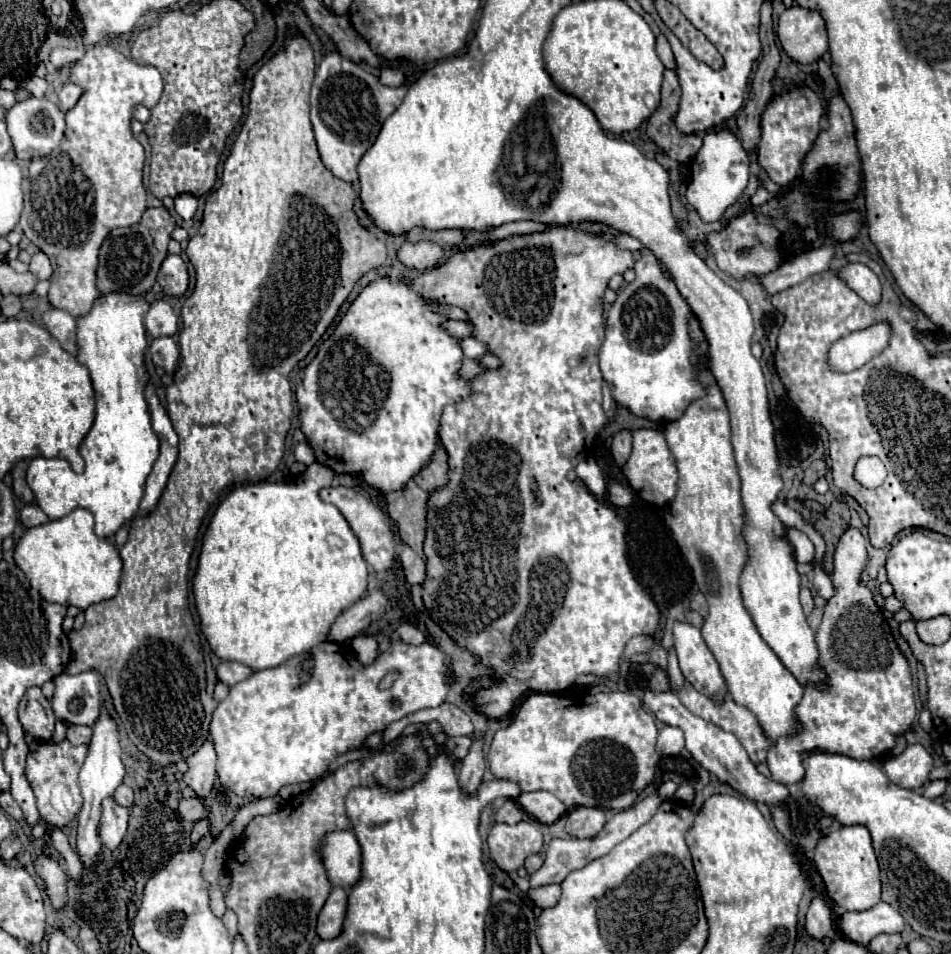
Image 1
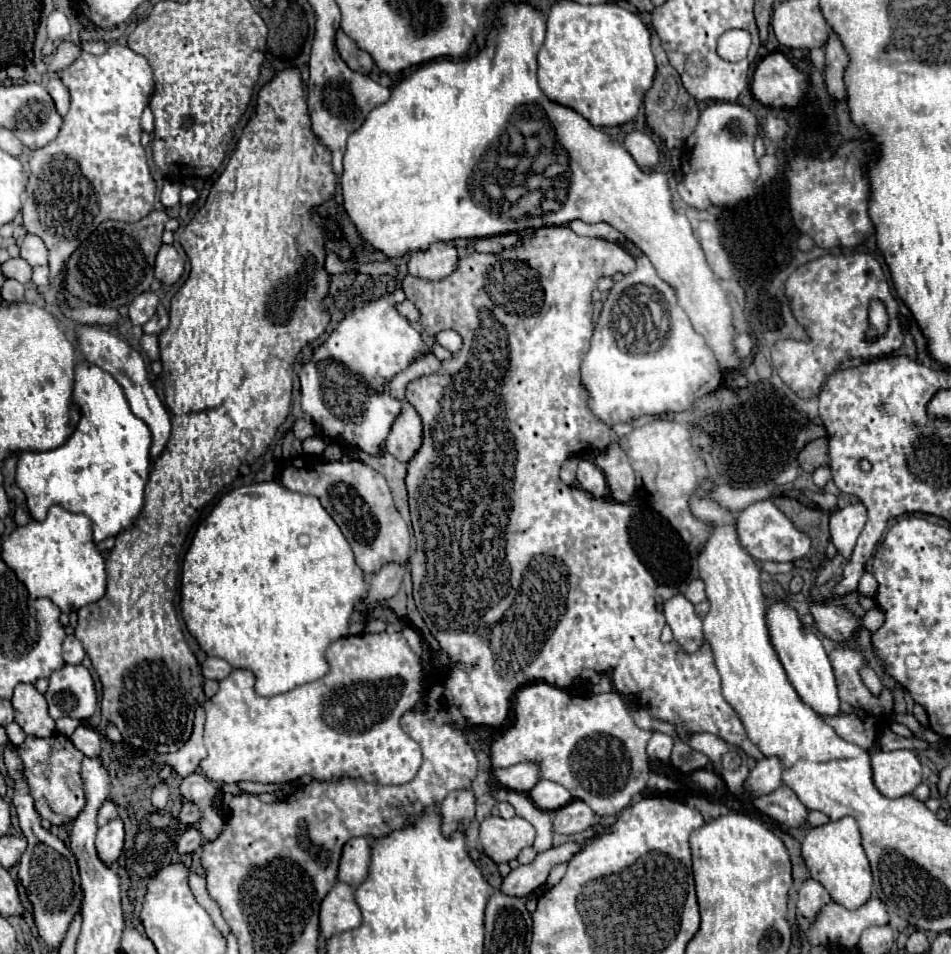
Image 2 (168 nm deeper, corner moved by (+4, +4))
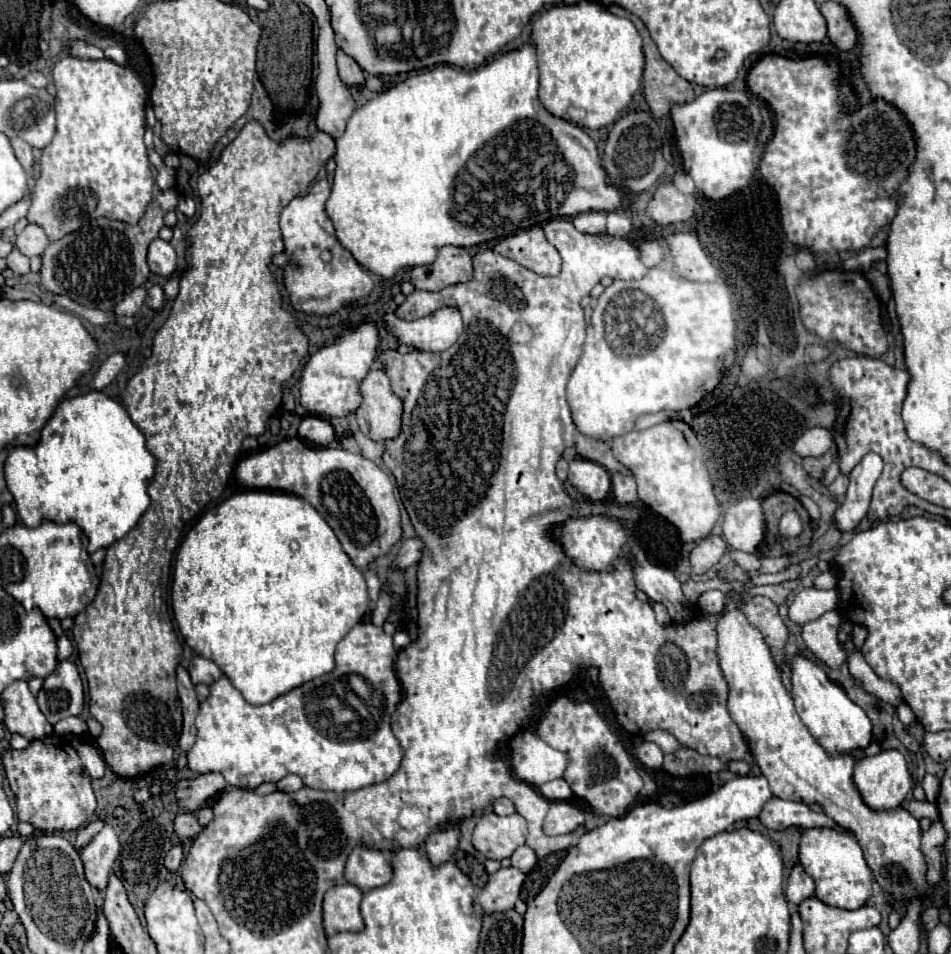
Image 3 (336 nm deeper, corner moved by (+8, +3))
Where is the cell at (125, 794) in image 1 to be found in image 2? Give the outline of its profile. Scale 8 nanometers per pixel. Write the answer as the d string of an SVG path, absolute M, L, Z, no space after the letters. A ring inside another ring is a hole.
M107 800L107 802L101 806L101 810L99 810L97 822L99 822L99 826L103 826L105 822L109 822L109 820L113 820L113 818L117 818L117 802Z

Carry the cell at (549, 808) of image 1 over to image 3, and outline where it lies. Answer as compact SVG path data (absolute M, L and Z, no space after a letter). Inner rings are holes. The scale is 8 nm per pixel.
M565 779L547 781L547 783L543 783L543 785L539 787L539 791L541 791L541 795L547 797L549 801L565 801L565 799L569 799L569 797L573 795L573 791L571 791L571 787L567 785Z

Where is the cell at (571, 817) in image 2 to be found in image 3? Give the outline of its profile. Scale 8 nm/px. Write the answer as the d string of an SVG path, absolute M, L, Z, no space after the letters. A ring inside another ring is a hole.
M553 801L549 813L545 815L543 831L547 835L565 835L565 833L573 833L583 823L585 823L585 815L577 807L565 801Z

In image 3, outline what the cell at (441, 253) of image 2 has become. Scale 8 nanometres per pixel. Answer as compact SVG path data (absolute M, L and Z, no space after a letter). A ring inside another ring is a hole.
M443 247L431 265L421 265L411 269L411 283L415 289L439 291L447 285L463 283L473 277L471 253L463 247Z

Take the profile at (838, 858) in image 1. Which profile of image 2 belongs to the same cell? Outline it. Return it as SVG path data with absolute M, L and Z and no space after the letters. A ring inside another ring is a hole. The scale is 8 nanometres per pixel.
M841 818L837 822L811 828L803 838L801 852L811 876L819 880L819 884L823 884L823 888L837 904L855 910L869 900L873 892L873 878L871 878L869 860L861 846L859 826L853 818Z

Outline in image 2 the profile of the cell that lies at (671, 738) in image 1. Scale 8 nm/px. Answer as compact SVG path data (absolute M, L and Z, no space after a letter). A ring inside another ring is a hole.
M653 732L651 740L647 744L649 758L667 762L671 756L671 750L673 750L673 738L669 734L663 734L663 732Z

